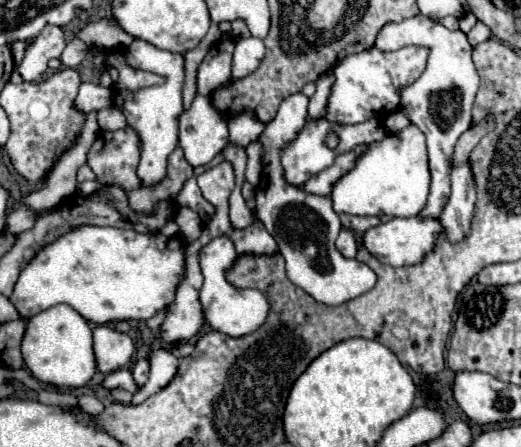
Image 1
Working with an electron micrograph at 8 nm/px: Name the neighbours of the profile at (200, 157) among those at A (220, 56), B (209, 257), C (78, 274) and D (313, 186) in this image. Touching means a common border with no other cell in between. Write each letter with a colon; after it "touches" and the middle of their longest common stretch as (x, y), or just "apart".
A: touches (204, 95)
B: apart
C: apart
D: apart

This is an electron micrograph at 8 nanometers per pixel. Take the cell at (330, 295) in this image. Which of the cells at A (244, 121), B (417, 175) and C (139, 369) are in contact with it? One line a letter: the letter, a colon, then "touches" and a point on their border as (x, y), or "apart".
A: touches (261, 132)
B: touches (332, 206)
C: apart

